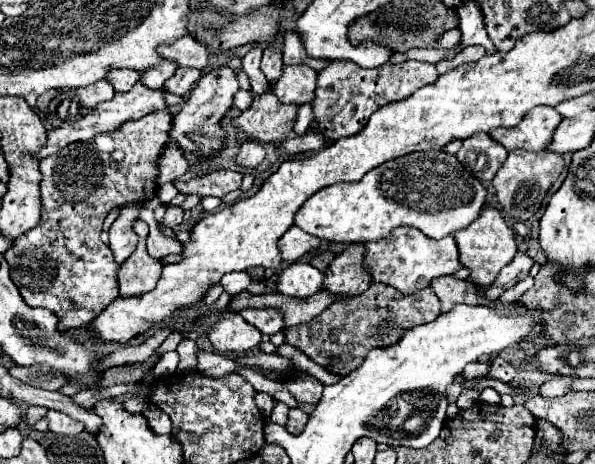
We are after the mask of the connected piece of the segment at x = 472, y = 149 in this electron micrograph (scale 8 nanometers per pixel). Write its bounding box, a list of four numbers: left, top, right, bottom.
[456,134,508,182]

